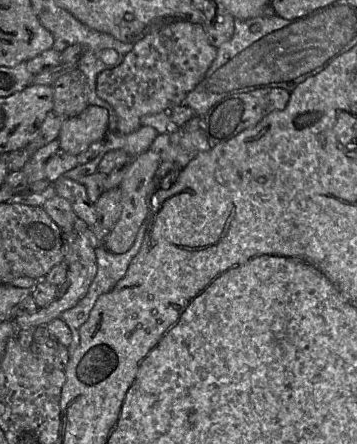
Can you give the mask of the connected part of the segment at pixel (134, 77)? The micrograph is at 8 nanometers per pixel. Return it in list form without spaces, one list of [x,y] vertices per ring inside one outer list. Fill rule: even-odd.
[[[184,20],[168,23],[135,42],[117,67],[102,71],[97,77],[96,93],[114,109],[117,132],[130,134],[141,126],[140,119],[144,115],[157,114],[182,104],[188,93],[204,78],[216,55],[217,48],[210,44],[202,24]]]

